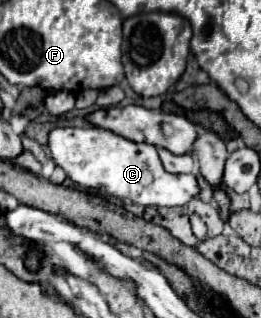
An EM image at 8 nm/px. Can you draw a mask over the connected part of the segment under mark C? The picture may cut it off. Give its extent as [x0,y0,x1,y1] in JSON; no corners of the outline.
[49,128,199,206]

